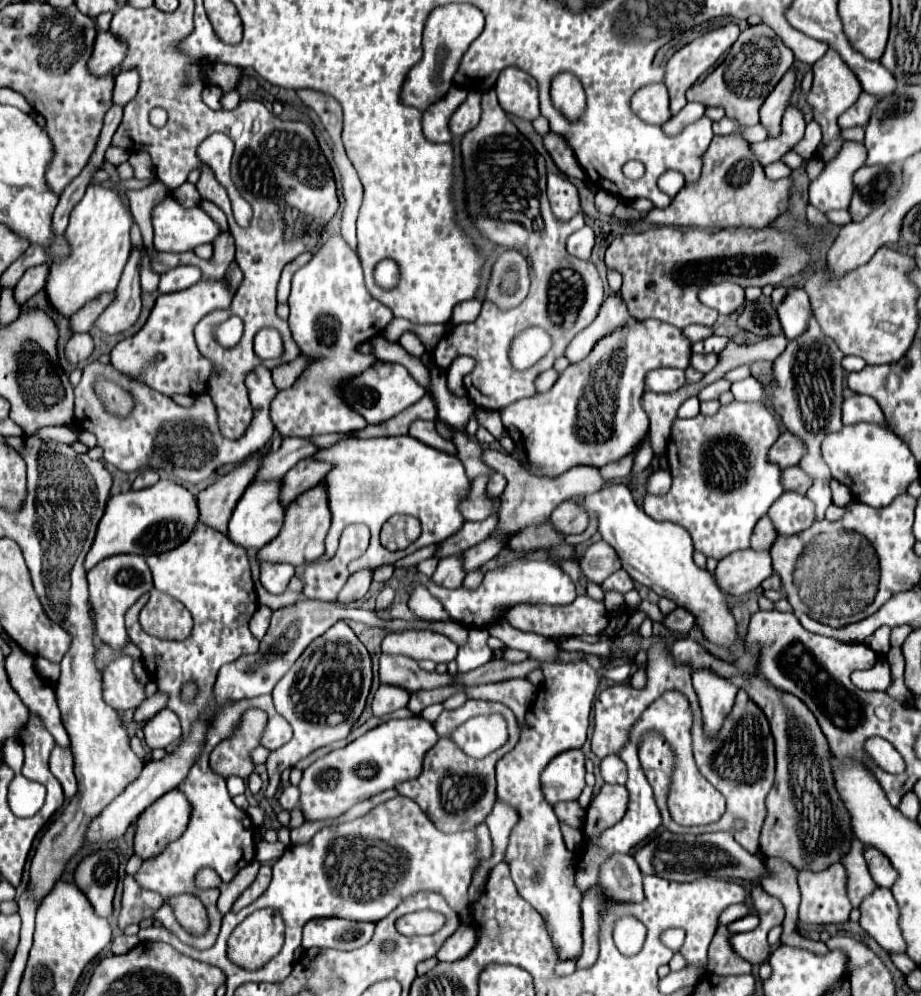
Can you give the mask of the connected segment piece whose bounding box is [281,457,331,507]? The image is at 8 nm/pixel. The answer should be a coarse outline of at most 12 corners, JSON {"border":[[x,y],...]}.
{"border":[[311,457],[291,467],[281,479],[281,505],[315,487],[329,463]]}

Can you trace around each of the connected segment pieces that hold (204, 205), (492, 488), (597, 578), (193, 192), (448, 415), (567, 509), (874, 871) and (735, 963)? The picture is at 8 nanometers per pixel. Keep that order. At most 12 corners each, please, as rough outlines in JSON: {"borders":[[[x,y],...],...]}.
{"borders":[[[202,200],[200,207],[219,225],[228,231],[224,212],[208,200]],[[499,473],[489,477],[489,495],[503,493],[507,481]],[[593,543],[581,559],[587,581],[601,585],[617,569],[613,547]],[[186,182],[173,192],[187,209],[198,205],[201,196]],[[431,369],[439,419],[463,429],[475,411],[469,397],[447,389],[447,377]],[[577,497],[565,499],[553,515],[563,535],[587,529],[589,517]],[[875,847],[865,849],[865,861],[879,887],[891,887],[897,871]],[[719,927],[711,945],[707,971],[745,975],[751,965],[729,945],[727,927]]]}

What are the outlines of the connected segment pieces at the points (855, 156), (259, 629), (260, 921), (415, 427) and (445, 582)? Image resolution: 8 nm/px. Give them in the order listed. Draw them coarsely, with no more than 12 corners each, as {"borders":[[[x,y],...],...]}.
{"borders":[[[843,141],[809,185],[819,211],[847,209],[865,145]],[[259,605],[249,631],[255,639],[263,639],[269,629],[271,609]],[[269,907],[229,937],[229,959],[257,969],[281,951],[285,925]],[[415,421],[409,435],[423,443],[457,455],[453,443],[437,433],[435,423]],[[445,557],[433,573],[433,583],[461,587],[465,571],[461,557]]]}

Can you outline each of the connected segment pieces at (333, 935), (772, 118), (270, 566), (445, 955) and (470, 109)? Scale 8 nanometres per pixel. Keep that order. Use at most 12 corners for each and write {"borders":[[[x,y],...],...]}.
{"borders":[[[311,919],[303,947],[357,949],[373,937],[375,923]],[[791,67],[761,107],[761,123],[771,137],[781,133],[781,117],[791,105]],[[261,563],[259,581],[269,593],[287,589],[293,565]],[[471,925],[461,927],[437,951],[439,961],[457,961],[475,945]],[[471,91],[451,117],[451,135],[479,123],[481,93]]]}

